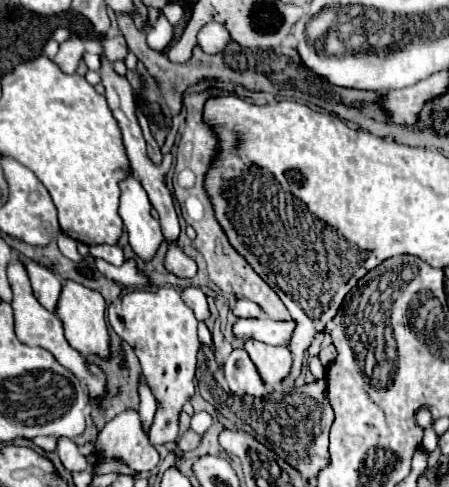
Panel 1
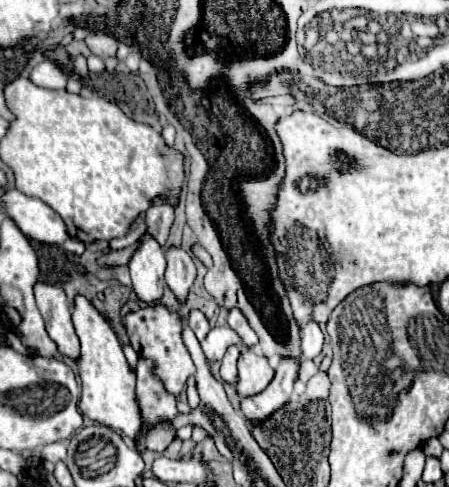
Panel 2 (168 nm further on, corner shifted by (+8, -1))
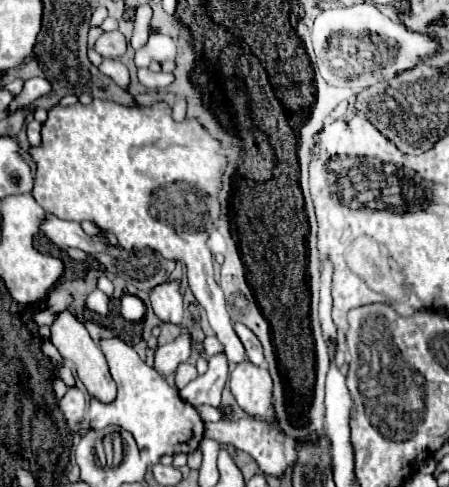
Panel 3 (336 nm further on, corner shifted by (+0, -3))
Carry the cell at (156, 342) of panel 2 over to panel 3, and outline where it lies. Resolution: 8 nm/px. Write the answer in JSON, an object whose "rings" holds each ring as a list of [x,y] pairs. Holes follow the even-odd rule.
{"rings":[[[180,363],[176,369],[176,387],[184,389],[184,385],[188,385],[196,377],[198,377],[198,373],[192,363]]]}

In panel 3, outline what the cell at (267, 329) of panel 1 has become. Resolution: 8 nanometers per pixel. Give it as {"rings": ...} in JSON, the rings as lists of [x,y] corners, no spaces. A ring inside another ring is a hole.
{"rings":[[[222,355],[210,357],[208,371],[200,377],[196,377],[192,383],[188,383],[180,397],[188,403],[196,405],[214,405],[220,407],[220,395],[224,389],[224,383],[228,379],[228,359]]]}

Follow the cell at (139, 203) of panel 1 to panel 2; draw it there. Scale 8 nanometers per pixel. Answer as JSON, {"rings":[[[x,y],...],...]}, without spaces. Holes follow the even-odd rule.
{"rings":[[[142,233],[138,239],[138,249],[134,251],[128,267],[138,299],[146,303],[160,301],[166,259],[158,241],[150,233]]]}

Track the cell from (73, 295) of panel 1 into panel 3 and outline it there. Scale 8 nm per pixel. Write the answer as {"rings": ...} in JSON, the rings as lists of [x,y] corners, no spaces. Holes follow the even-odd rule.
{"rings":[[[120,339],[100,341],[100,349],[108,359],[112,379],[118,385],[118,397],[114,403],[104,405],[96,399],[90,401],[88,423],[92,429],[104,429],[108,425],[118,425],[130,431],[138,443],[140,455],[148,465],[156,465],[164,455],[192,453],[198,449],[204,437],[204,421],[196,407],[188,405],[174,387],[170,387],[156,369],[148,367],[138,353]]]}

